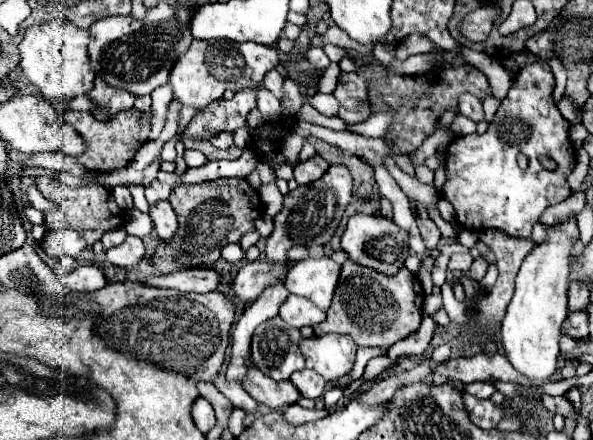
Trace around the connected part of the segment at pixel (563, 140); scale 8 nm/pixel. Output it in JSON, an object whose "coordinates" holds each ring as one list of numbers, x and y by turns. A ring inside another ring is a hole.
{"coordinates":[[536,61,532,65,524,65,512,81,512,87,506,99,500,103,488,131,484,135,470,133,456,137,446,149,446,183,442,187,442,197,448,199,456,211,456,219,462,227,470,231,480,229,500,229,514,237,530,237,534,225,540,223,540,215,546,207,566,201,572,191,568,185,568,175,576,163,576,151,568,137,570,123,560,115,558,107,552,101,554,89,554,73,546,61],[518,153,528,157,528,169,520,169,516,163],[538,155,552,157,556,161,556,171,546,171,538,163]]}

